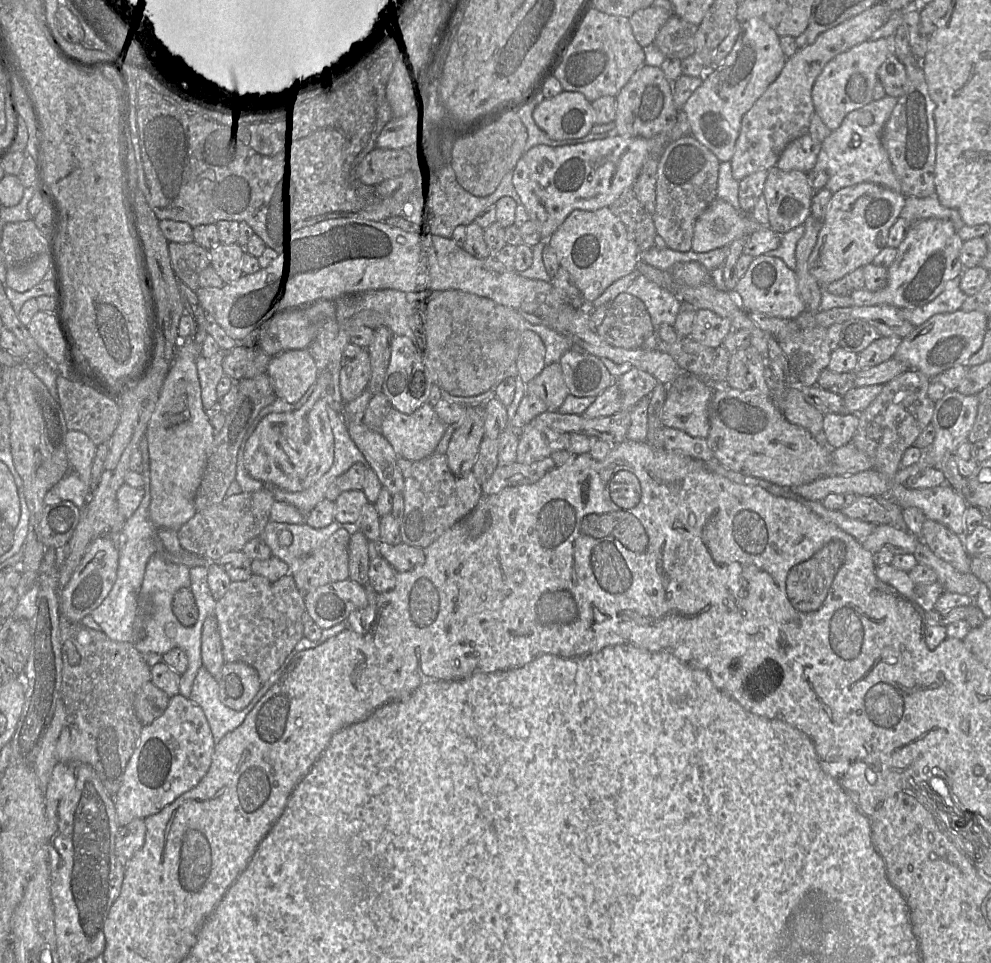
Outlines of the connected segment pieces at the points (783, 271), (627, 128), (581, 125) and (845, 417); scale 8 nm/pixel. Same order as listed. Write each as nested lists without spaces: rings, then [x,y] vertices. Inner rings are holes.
[[[760,255],[753,259],[744,276],[738,280],[733,294],[746,312],[796,319],[806,310],[798,291],[794,271],[790,270],[780,258],[768,255]]]
[[[643,65],[630,78],[615,97],[615,126],[623,137],[653,138],[668,135],[678,120],[679,110],[673,100],[672,83],[665,77],[660,67]]]
[[[565,90],[542,100],[533,111],[533,119],[553,140],[585,137],[596,124],[591,102],[580,92]]]
[[[828,413],[823,416],[826,445],[831,449],[851,442],[859,424],[857,413]]]

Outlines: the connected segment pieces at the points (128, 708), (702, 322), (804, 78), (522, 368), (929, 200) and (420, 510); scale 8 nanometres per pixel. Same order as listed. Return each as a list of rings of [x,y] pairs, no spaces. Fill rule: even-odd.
[[[62,613],[59,617],[59,631],[63,662],[61,699],[43,738],[33,769],[45,792],[53,768],[58,763],[89,764],[107,792],[114,797],[122,785],[127,763],[141,736],[143,725],[135,714],[134,699],[139,689],[151,681],[151,666],[134,644],[113,641],[104,632],[86,627],[81,622],[74,622]]]
[[[706,309],[697,310],[689,338],[712,348],[723,346],[723,341],[732,330],[730,321]]]
[[[879,2],[860,14],[821,33],[805,48],[798,49],[785,61],[779,76],[753,106],[743,115],[741,128],[730,160],[732,177],[736,181],[758,171],[768,171],[776,166],[780,154],[794,139],[808,133],[812,115],[812,88],[825,65],[852,47],[867,41],[893,14],[885,2]]]
[[[525,330],[520,334],[519,353],[516,361],[518,375],[527,384],[545,368],[546,347],[540,336]]]
[[[936,194],[924,198],[906,196],[900,216],[906,220],[907,228],[918,220],[928,218],[950,220],[957,231],[965,225],[958,210],[943,206]]]
[[[434,452],[412,463],[412,474],[404,481],[403,517],[399,523],[402,543],[425,549],[447,529],[467,517],[483,497],[481,483],[470,472],[464,477],[455,476],[447,462],[446,454]]]

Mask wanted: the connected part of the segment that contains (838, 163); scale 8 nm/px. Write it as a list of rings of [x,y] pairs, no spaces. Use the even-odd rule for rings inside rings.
[[[885,95],[880,100],[872,100],[863,107],[848,113],[841,125],[831,131],[822,143],[812,171],[825,171],[828,180],[825,187],[831,194],[838,190],[862,182],[871,182],[896,192],[901,192],[901,184],[895,175],[889,155],[881,138],[883,128],[889,119],[898,98]]]

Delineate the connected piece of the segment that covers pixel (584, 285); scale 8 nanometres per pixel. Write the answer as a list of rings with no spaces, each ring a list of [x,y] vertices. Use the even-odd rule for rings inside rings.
[[[609,207],[595,211],[572,211],[551,235],[549,245],[587,305],[592,305],[612,283],[635,270],[639,257],[639,251],[629,239],[626,227]]]

